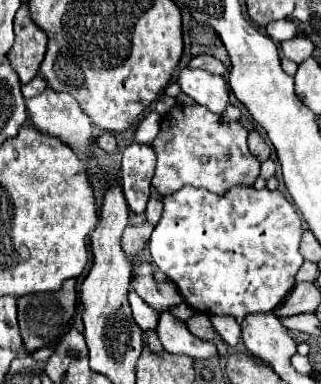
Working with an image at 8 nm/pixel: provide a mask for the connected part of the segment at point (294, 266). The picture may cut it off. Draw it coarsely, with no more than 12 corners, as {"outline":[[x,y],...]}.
{"outline":[[182,187],[150,255],[194,311],[276,309],[302,265],[280,193]]}

